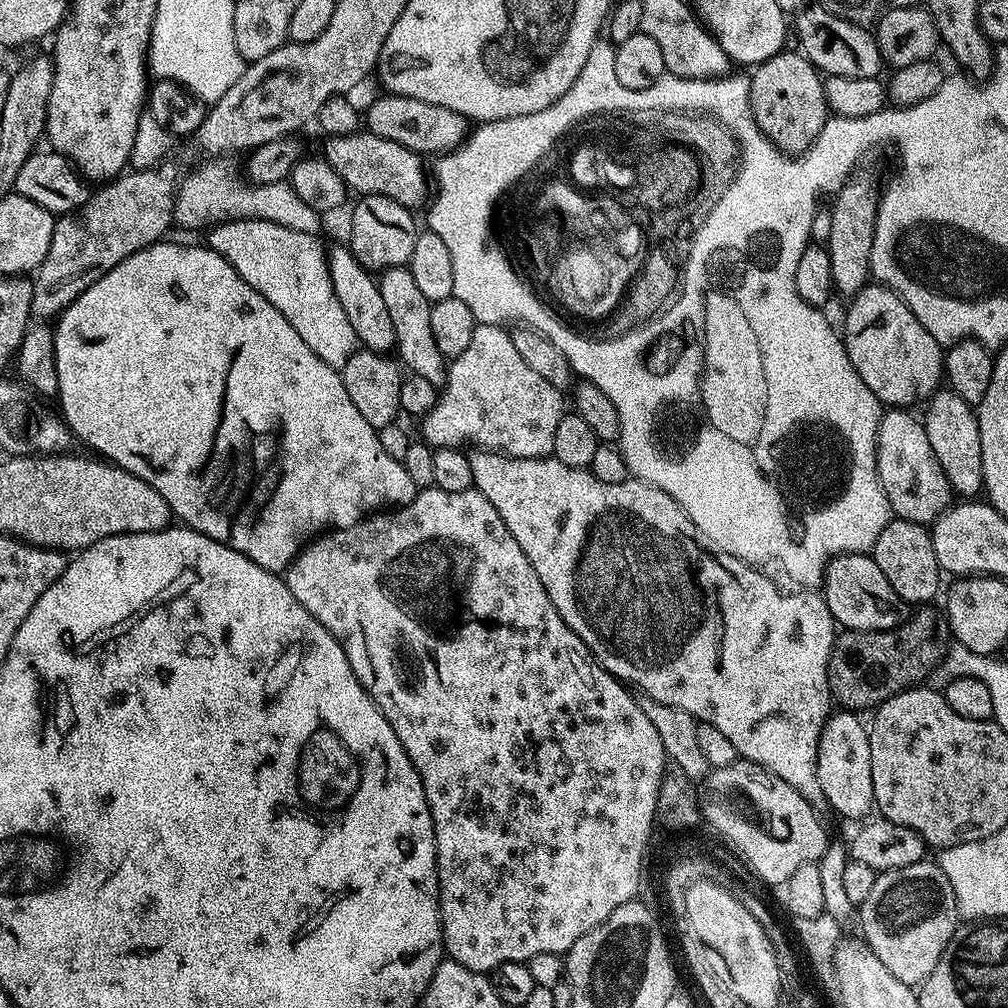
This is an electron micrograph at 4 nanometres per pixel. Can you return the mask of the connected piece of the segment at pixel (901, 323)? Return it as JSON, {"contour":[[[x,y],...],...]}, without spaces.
{"contour":[[[868,282],[847,302],[842,339],[856,373],[884,406],[912,406],[916,395],[927,397],[942,380],[942,346],[918,322],[908,304],[879,282]]]}

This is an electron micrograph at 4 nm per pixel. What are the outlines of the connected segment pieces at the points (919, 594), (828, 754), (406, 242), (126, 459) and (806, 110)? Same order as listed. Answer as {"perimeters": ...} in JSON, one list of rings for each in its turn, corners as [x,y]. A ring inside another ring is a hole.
{"perimeters":[[[[892,519],[878,534],[874,546],[870,549],[874,562],[878,562],[878,570],[886,574],[886,582],[894,586],[894,594],[902,598],[905,605],[924,606],[940,592],[940,576],[942,569],[934,554],[932,533],[923,524],[915,524],[912,520]]],[[[836,710],[829,715],[818,742],[818,782],[822,782],[822,794],[828,800],[828,808],[848,820],[860,822],[865,819],[874,808],[872,795],[874,786],[870,778],[870,742],[868,728],[859,720],[857,713],[852,710]]],[[[360,196],[357,201],[356,209],[352,212],[352,229],[349,230],[348,241],[346,241],[353,258],[367,270],[375,270],[374,268],[383,270],[407,265],[410,254],[414,250],[418,231],[418,225],[412,221],[413,213],[385,196]]],[[[157,242],[147,248],[138,249],[136,253],[132,253],[129,257],[118,262],[104,276],[98,278],[96,282],[90,285],[84,293],[77,297],[58,316],[58,321],[60,322],[55,327],[54,335],[56,337],[56,377],[58,378],[58,397],[60,396],[61,408],[59,408],[59,411],[62,413],[64,421],[68,423],[68,427],[71,428],[73,437],[79,443],[81,440],[82,443],[89,444],[94,451],[101,452],[102,455],[100,456],[107,458],[117,468],[122,468],[130,474],[136,475],[138,478],[145,480],[146,483],[149,483],[154,490],[158,490],[158,493],[162,494],[163,498],[166,498],[173,517],[181,525],[193,528],[195,532],[206,534],[210,538],[214,538],[218,542],[238,550],[247,560],[252,560],[258,566],[265,568],[266,571],[277,574],[283,573],[288,565],[296,559],[300,549],[317,534],[323,533],[325,530],[348,528],[352,524],[357,524],[359,520],[365,519],[369,514],[376,514],[381,510],[395,510],[407,506],[418,491],[416,483],[412,481],[410,474],[406,474],[401,461],[390,458],[390,454],[386,454],[386,450],[382,450],[379,431],[372,428],[370,422],[366,422],[366,418],[362,418],[362,414],[358,414],[357,408],[354,407],[354,402],[350,402],[350,394],[346,394],[346,386],[342,382],[340,372],[330,367],[326,362],[322,362],[322,358],[318,358],[318,354],[314,354],[314,350],[310,350],[310,346],[306,346],[306,342],[302,342],[298,330],[294,330],[294,326],[290,326],[290,322],[286,322],[286,318],[282,318],[282,314],[278,314],[278,310],[274,306],[270,306],[270,302],[266,302],[266,298],[262,298],[262,294],[258,294],[258,290],[250,287],[240,277],[238,270],[234,270],[234,266],[230,266],[230,262],[217,254],[213,248],[207,246],[199,248],[196,244],[164,243]]],[[[788,51],[777,52],[753,71],[756,73],[748,80],[748,107],[752,121],[773,148],[784,154],[803,154],[818,138],[830,113],[824,101],[821,73],[807,56]]]]}

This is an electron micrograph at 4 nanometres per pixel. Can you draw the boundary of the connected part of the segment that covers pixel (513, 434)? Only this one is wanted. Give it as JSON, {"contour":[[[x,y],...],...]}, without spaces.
{"contour":[[[477,323],[474,338],[470,338],[470,346],[462,350],[447,365],[446,389],[448,393],[441,395],[436,401],[436,409],[423,417],[423,439],[432,446],[456,446],[459,440],[477,440],[477,445],[490,450],[501,450],[510,456],[535,456],[544,458],[552,451],[552,435],[558,426],[562,409],[560,409],[561,389],[555,384],[546,382],[538,370],[530,370],[526,366],[526,358],[518,354],[511,335],[500,329],[499,323]]]}

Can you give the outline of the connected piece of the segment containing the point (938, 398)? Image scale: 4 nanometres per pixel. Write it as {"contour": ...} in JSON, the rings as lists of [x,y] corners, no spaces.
{"contour":[[[936,390],[927,401],[928,409],[922,415],[924,433],[930,442],[930,450],[934,450],[934,458],[948,475],[955,493],[964,498],[976,498],[984,487],[984,471],[982,470],[982,438],[980,437],[980,418],[977,409],[967,404],[958,394],[951,390]]]}

